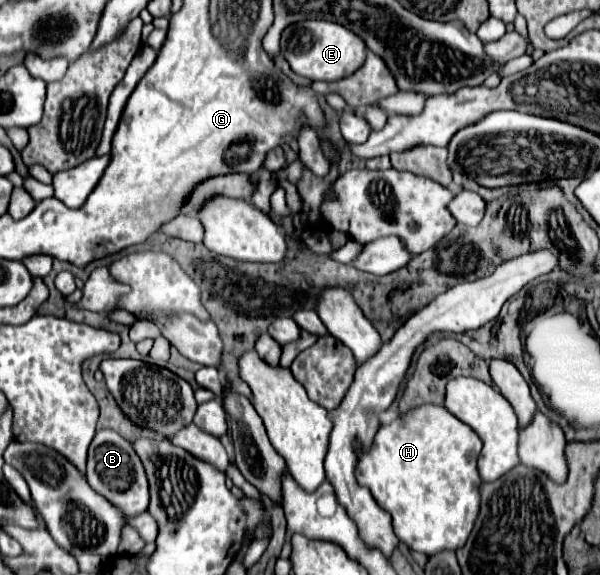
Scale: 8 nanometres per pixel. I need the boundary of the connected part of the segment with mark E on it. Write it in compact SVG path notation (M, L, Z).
M305 19L285 27L281 33L281 55L287 59L291 69L311 81L339 81L355 73L365 61L365 43L355 33L347 31L339 23Z

